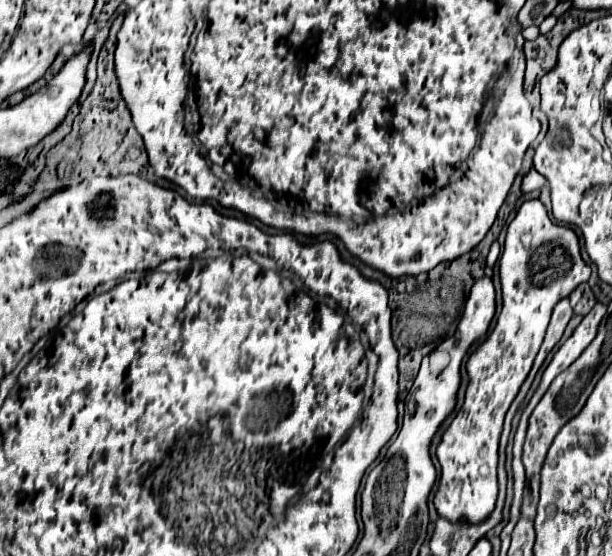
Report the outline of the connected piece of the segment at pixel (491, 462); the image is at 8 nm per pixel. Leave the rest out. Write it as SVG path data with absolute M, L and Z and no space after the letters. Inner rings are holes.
M527 200L517 210L513 222L507 226L507 238L505 238L505 248L503 248L501 262L499 262L499 274L501 274L503 308L497 318L497 326L485 338L485 342L481 342L475 348L475 352L467 358L465 370L469 376L469 384L465 390L463 406L457 412L457 416L453 418L453 422L447 426L447 430L441 436L441 442L437 446L441 478L439 478L439 488L435 492L433 504L435 504L437 514L453 524L457 524L461 520L465 520L469 524L483 524L489 518L489 514L493 512L495 502L497 502L497 490L499 490L499 486L497 486L497 450L499 450L499 438L503 432L505 414L533 366L533 360L543 342L543 336L545 336L545 330L551 320L551 312L553 312L555 304L559 300L567 298L579 284L587 282L591 268L581 258L577 234L567 226L553 224L553 220L549 218L541 200Z

